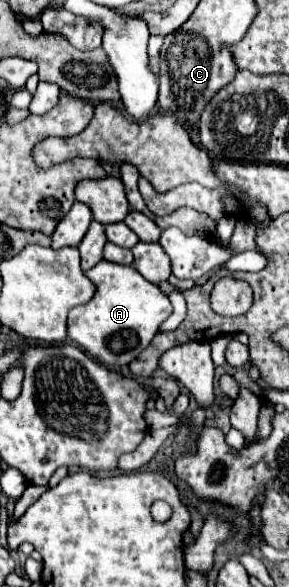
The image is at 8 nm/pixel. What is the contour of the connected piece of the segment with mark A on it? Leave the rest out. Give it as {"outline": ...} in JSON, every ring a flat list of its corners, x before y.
{"outline":[[99,261,85,275,95,283,97,293,87,305,69,311,67,335,91,357,107,367,123,367,131,363,155,337,161,323,171,315,171,301,159,285,147,281,131,265,113,265]]}

